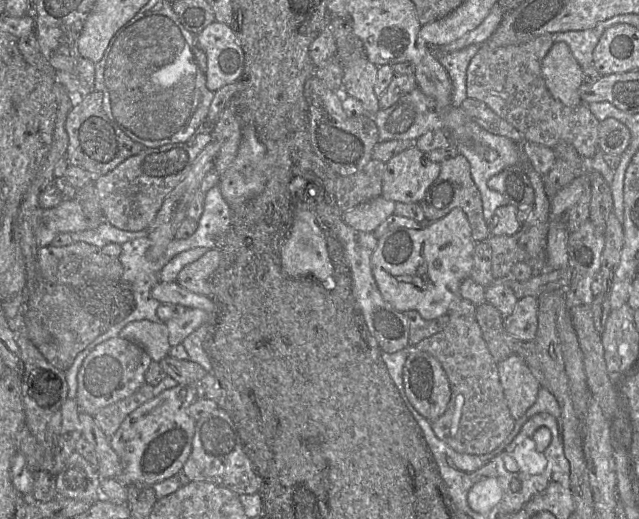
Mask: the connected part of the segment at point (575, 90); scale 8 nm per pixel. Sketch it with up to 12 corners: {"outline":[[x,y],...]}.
{"outline":[[556,42],[542,61],[554,99],[582,103],[583,72],[565,42]]}

